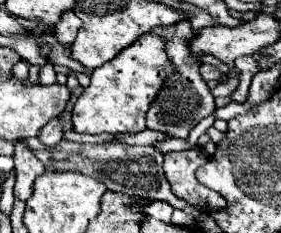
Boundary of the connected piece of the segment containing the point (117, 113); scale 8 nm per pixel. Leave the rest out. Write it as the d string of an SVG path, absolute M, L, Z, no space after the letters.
M148 33L140 37L126 53L114 57L90 75L90 85L74 103L72 129L76 133L140 133L146 129L146 109L162 85L162 77L174 73L170 59L162 53L162 39Z

